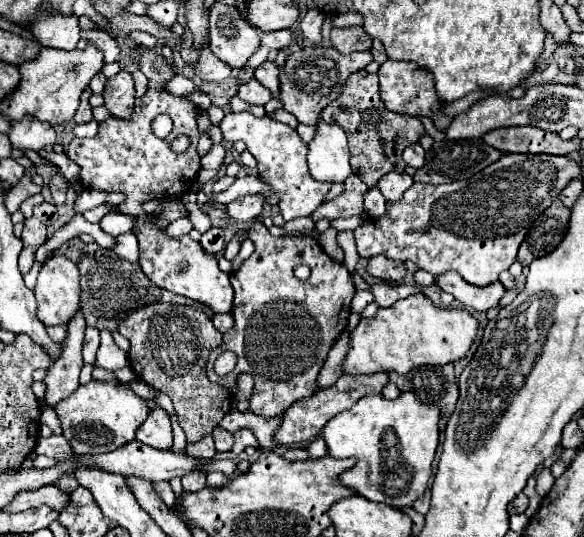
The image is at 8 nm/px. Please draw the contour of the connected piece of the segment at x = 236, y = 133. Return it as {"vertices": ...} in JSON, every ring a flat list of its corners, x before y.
{"vertices":[[228,113,220,121,220,129,226,141,244,141,248,151,258,161,258,175,264,183,268,183,276,195,280,197,280,213,284,221,296,219,296,217,308,217,308,213,316,211,316,207,324,201,326,189,330,189,330,183,320,183,308,173,306,165,306,143,298,137,296,129,290,125,284,125,280,121,274,121,270,117,254,117,252,113]]}

